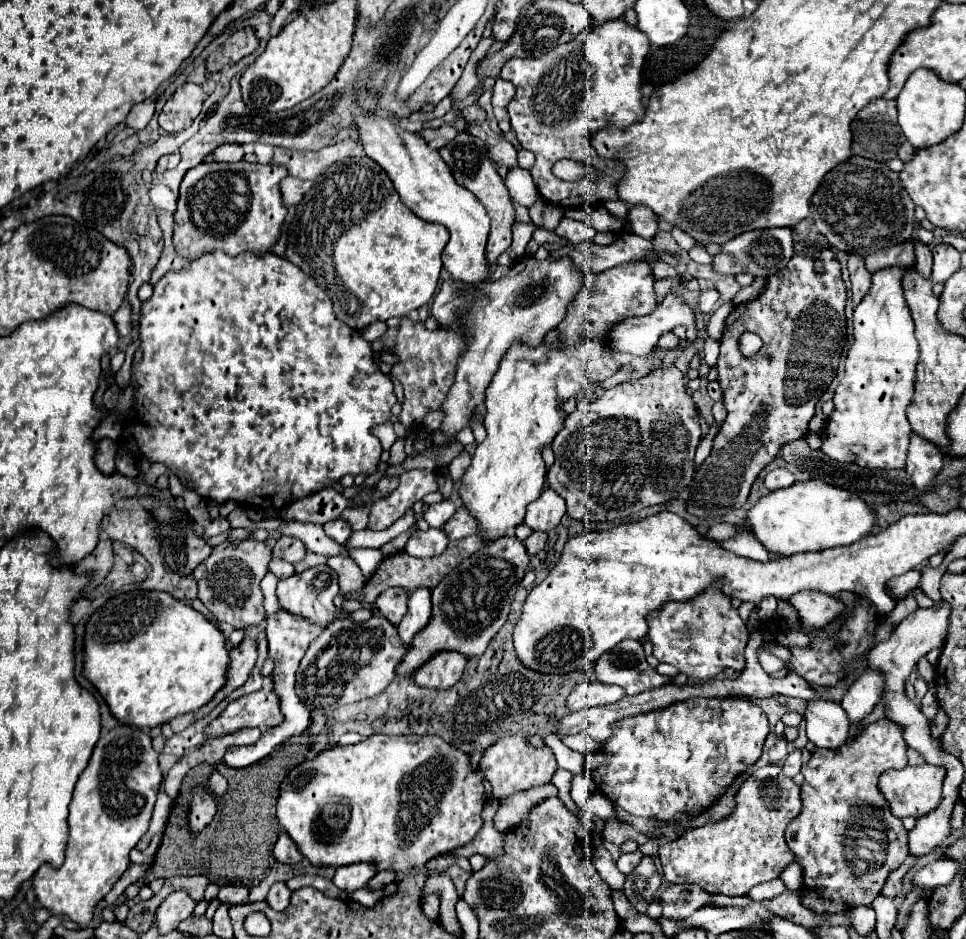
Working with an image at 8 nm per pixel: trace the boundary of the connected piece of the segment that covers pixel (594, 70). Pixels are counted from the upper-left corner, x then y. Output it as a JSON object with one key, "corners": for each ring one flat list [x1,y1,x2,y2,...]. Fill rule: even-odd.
{"corners":[[620,18,620,20,612,20,608,24,588,28,588,32,582,32,580,36,576,36,574,42,560,44,560,48,548,52,548,56,508,60,508,64,504,64,500,78,510,80,516,86,516,94,510,100,510,104,506,106,510,112,510,124,512,124,512,130,516,132,518,142,522,144,522,148,534,152,534,156,536,156,536,162,530,168,530,174,534,178,538,192,548,202,562,206,562,208,578,208,578,202,582,200,582,196,588,196,588,194,592,194,592,206,596,206,598,202,606,202,606,200,618,200,616,186,618,186,620,178,624,176,624,164,616,158,598,156,598,152,590,144,590,134,598,132,606,126,628,128,644,118,646,108,642,104,640,84,642,84,642,66,644,66,648,52,650,52,650,40,638,28,626,24,624,18],[562,158,580,160,594,170,608,168,608,170,604,170,606,178,600,182,596,182,592,178,584,178,578,182,564,182,552,174,552,166]]}

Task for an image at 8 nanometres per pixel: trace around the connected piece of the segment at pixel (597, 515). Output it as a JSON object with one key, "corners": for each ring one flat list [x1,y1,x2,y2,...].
{"corners":[[676,366,658,368,658,370,652,370,652,372,648,372,646,376,638,378,638,380,630,380,630,382,618,384,616,388,606,390,604,394,600,392,594,402,578,402,578,410,572,412,564,420,564,428,556,434,556,438,552,442,552,450,554,450,556,462,548,470,548,482,550,482,550,488,554,488,554,492,558,492,558,496,562,496,566,500,566,504,568,504,566,514,568,516,578,518,578,520,622,520,622,518,628,518,628,516,640,512,642,508,674,500,690,484,690,480,694,476,694,452,696,452,700,440,702,440,700,418,698,418,698,410,696,410,696,404,694,404,692,396,686,392,686,378,684,378,684,374]]}

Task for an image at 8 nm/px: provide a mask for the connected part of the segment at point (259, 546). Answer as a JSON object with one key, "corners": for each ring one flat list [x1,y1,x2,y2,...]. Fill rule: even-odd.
{"corners":[[252,538,214,546,208,560,204,560,204,564,200,564,192,574,198,582,198,598,220,622,226,622,234,628,258,626,264,620,264,594,260,590,260,582,268,572,268,562,270,548]]}

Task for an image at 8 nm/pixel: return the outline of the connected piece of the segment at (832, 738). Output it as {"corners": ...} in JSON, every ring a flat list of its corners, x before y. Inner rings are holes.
{"corners":[[812,700,804,712,808,740,818,748,838,748,848,740,848,714,840,702]]}

